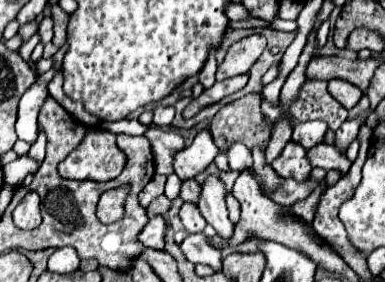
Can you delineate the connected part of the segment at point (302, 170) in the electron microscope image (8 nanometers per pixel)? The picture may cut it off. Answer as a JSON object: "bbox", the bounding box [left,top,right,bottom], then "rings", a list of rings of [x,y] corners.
{"bbox":[272,141,312,181],"rings":[[[290,141],[282,155],[272,163],[272,169],[280,175],[280,177],[292,177],[296,181],[306,181],[310,177],[312,165],[310,161],[306,161],[306,151],[302,145]]]}

